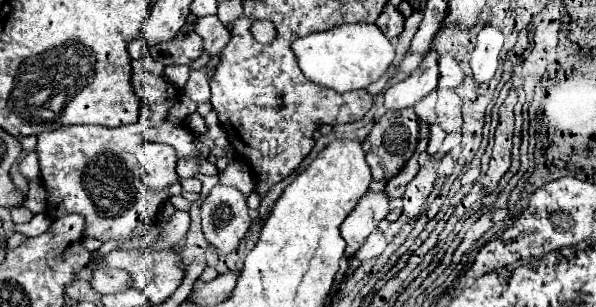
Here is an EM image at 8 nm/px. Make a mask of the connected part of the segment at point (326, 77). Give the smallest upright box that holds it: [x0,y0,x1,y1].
[292,24,394,94]

